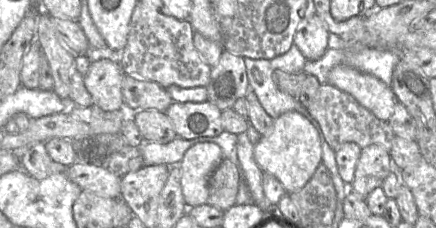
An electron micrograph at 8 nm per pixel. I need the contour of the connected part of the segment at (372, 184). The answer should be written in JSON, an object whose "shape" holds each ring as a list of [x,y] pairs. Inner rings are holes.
{"shape":[[[370,145],[362,148],[351,184],[362,197],[366,197],[374,189],[381,187],[393,171],[394,163],[389,151],[380,145]]]}

